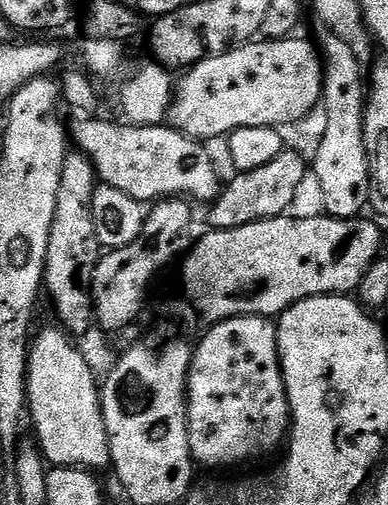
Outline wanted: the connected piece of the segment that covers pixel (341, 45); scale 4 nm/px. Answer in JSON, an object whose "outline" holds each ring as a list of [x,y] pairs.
{"outline":[[[334,33],[319,43],[325,68],[323,102],[329,110],[327,131],[311,160],[311,175],[322,189],[326,215],[335,219],[356,219],[369,203],[369,154],[365,148],[365,100],[367,83],[361,80],[363,65],[347,42]]]}

